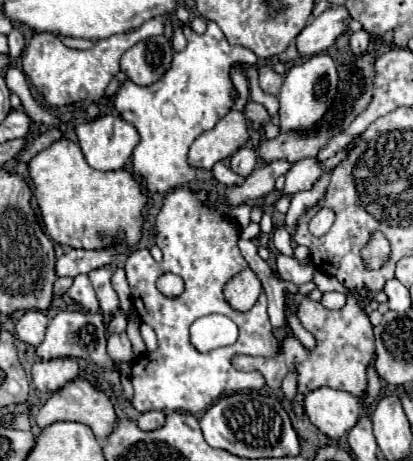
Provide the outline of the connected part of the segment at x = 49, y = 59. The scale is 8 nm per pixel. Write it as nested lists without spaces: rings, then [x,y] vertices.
[[[156,17],[156,19],[146,21],[136,31],[132,29],[132,31],[96,41],[94,49],[90,49],[90,51],[68,49],[56,35],[36,35],[34,33],[22,53],[22,69],[28,75],[30,83],[36,87],[36,91],[46,99],[46,103],[50,103],[54,107],[62,107],[62,105],[70,105],[70,103],[78,103],[78,101],[102,103],[106,85],[120,71],[122,53],[128,51],[138,41],[142,41],[146,37],[156,37],[162,33],[164,33],[164,19]]]

